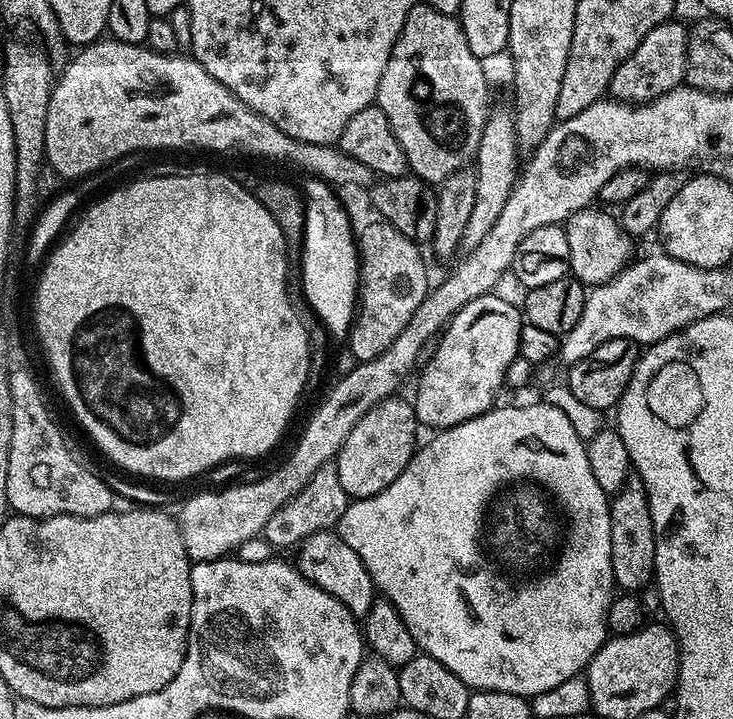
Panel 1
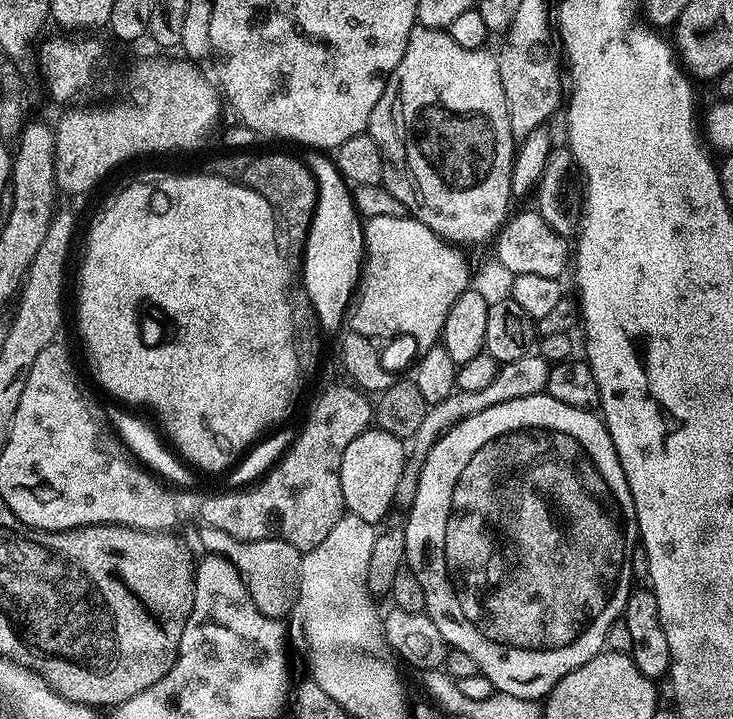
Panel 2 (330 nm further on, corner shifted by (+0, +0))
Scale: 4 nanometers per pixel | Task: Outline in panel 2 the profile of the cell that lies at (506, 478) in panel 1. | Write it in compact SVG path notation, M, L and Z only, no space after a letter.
M541 394L530 398L514 398L510 402L502 402L498 406L490 406L486 410L482 410L462 422L458 422L448 432L444 433L430 450L430 454L420 471L420 485L414 494L414 502L411 508L407 509L406 516L408 516L408 521L403 521L402 524L405 534L404 559L406 567L414 570L414 574L418 574L418 582L426 594L424 612L432 619L434 626L438 626L438 631L442 633L442 638L448 643L449 648L457 648L464 651L465 654L470 654L470 658L474 658L478 671L486 678L490 678L490 682L496 687L497 692L514 694L514 698L543 701L548 693L551 692L552 687L562 678L566 678L566 674L570 674L570 670L578 670L578 666L590 662L590 658L594 658L600 652L605 651L606 630L610 630L610 626L615 620L621 619L624 607L628 601L628 595L632 593L634 587L634 577L631 572L631 555L634 548L638 545L638 529L636 526L634 498L630 494L630 486L626 482L626 474L622 474L622 466L618 462L618 454L614 450L614 442L610 438L608 428L595 411L587 408L566 406L566 402L558 402L558 398L550 398L546 394Z

